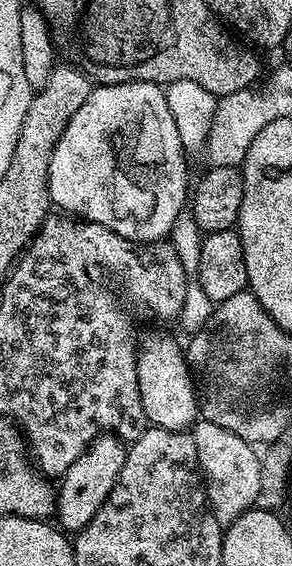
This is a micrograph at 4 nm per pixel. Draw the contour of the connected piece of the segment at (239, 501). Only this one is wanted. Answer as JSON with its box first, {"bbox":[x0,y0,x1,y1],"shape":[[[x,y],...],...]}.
{"bbox":[192,419,261,527],"shape":[[[199,419],[192,426],[198,467],[202,471],[206,487],[206,500],[214,518],[224,527],[230,525],[255,504],[261,485],[261,459],[259,450],[214,422]]]}

